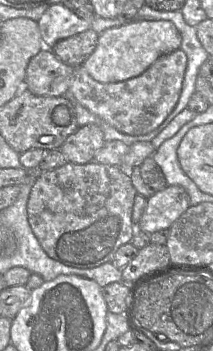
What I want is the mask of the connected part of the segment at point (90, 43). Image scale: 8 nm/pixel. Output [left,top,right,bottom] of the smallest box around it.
[52,30,99,66]

